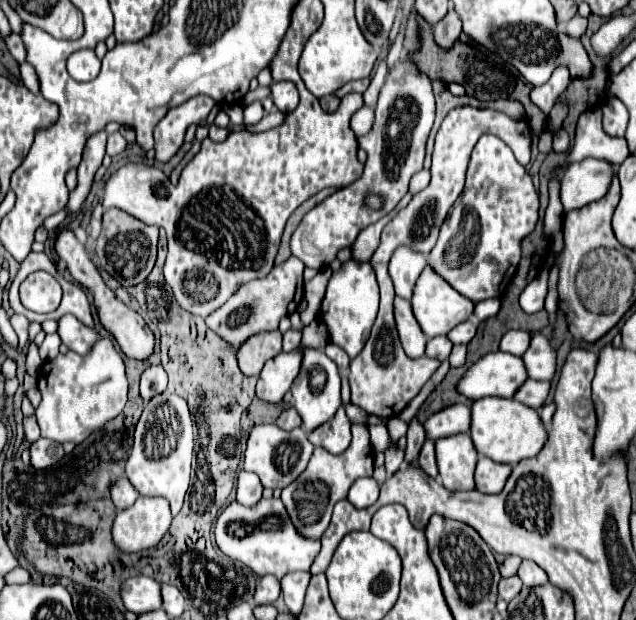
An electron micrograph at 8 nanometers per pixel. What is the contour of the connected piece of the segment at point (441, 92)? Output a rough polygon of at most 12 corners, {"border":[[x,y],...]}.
{"border":[[434,84],[436,119],[426,144],[424,169],[431,167],[435,136],[456,106],[484,108],[484,102],[452,96],[446,84]]}

